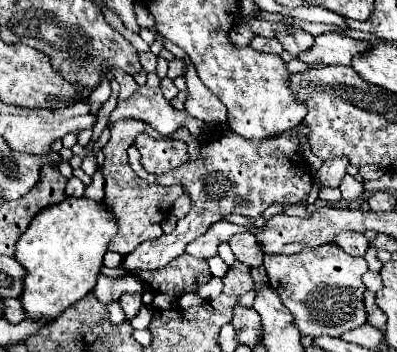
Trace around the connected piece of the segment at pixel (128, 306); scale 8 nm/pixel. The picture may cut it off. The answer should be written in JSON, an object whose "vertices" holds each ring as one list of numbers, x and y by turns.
{"vertices":[[126,293,126,295,122,295,122,299,120,299,120,307,122,307,126,319,136,317,138,311,140,311,140,307,142,307,140,293]]}

